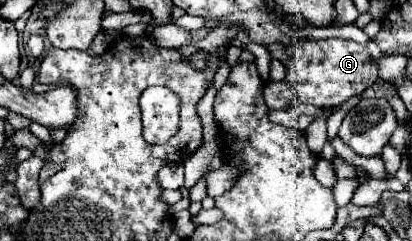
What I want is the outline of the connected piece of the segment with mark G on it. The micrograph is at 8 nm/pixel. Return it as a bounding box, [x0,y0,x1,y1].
[287,38,377,108]

